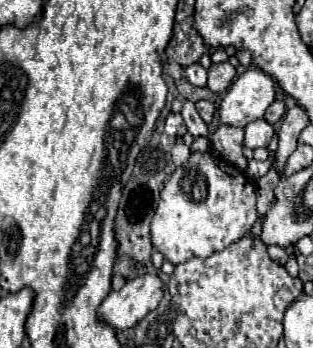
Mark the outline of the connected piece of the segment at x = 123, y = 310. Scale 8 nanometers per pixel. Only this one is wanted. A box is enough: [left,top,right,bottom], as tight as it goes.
[99,273,163,329]

